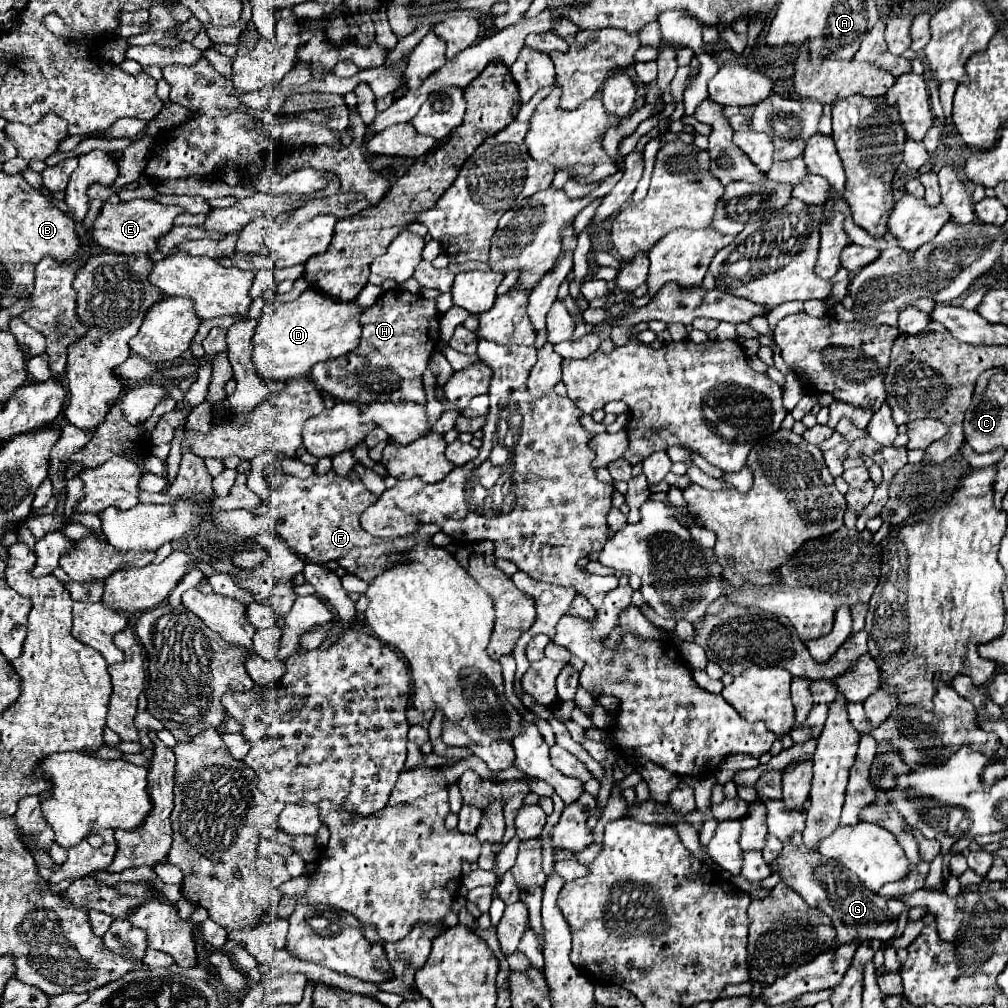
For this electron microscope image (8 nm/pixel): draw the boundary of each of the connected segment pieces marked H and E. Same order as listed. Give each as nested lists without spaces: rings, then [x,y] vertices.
[[[406,290],[384,292],[378,302],[362,314],[362,342],[360,346],[340,358],[316,364],[312,380],[320,390],[340,402],[370,404],[372,398],[386,402],[418,402],[426,404],[422,388],[422,372],[436,350],[440,338],[440,312],[434,300],[416,298]]]
[[[132,200],[132,202],[120,202],[118,206],[108,204],[102,208],[100,216],[94,222],[94,240],[110,250],[110,252],[118,252],[118,254],[128,254],[128,256],[136,256],[140,252],[156,252],[158,250],[158,240],[168,234],[174,226],[174,218],[178,214],[182,214],[184,210],[178,206],[162,206],[156,204],[152,200]]]

